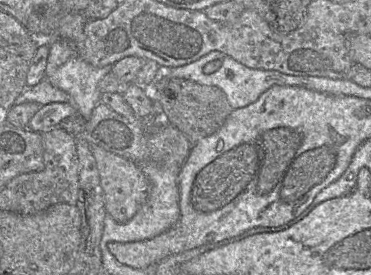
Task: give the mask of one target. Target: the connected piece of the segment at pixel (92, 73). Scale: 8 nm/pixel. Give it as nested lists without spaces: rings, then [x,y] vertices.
[[[74,55],[45,79],[68,93],[76,110],[88,121],[94,108],[101,102],[99,83],[112,71],[113,65],[95,67]]]

